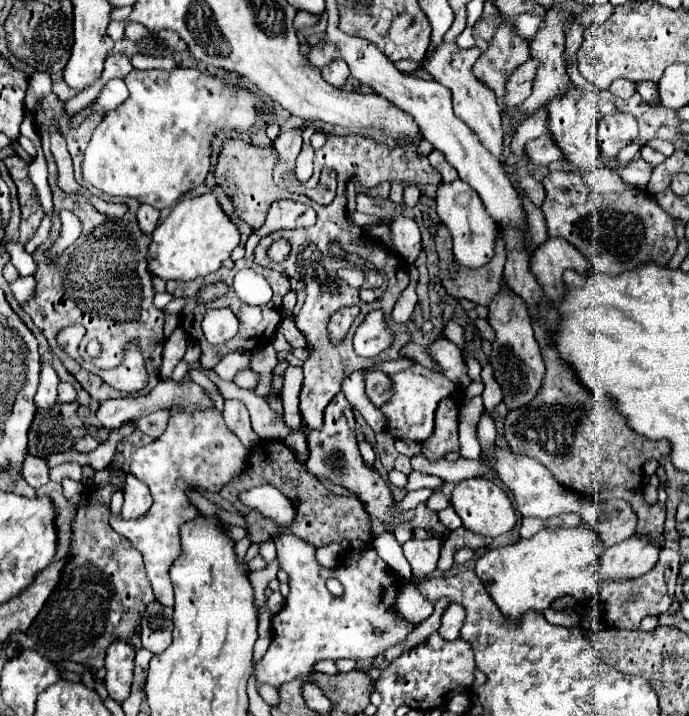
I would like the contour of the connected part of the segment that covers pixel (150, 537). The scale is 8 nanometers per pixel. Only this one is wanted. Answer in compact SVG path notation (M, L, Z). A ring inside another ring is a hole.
M205 410L197 414L171 412L167 430L155 442L133 452L131 474L149 486L153 504L145 516L135 520L123 520L121 516L110 512L109 524L117 534L125 536L141 552L145 572L161 604L173 606L175 594L169 570L183 552L179 530L185 522L195 520L199 514L187 492L191 488L219 492L233 476L237 476L237 472L241 472L241 468L245 468L245 452L247 448L227 428L223 416L217 410Z

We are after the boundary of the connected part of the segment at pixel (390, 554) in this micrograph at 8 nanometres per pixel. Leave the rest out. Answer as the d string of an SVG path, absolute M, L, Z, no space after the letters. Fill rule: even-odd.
M387 528L379 538L373 540L373 548L375 548L377 554L393 568L393 572L395 572L399 578L403 578L403 580L409 582L409 562L405 560L403 552L401 552L401 546L399 546L399 542L395 540L391 528Z

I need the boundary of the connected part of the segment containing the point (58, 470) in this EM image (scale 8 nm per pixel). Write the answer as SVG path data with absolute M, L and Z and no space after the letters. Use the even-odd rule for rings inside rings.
M67 462L67 464L51 468L51 480L53 482L61 482L63 478L71 478L75 482L81 482L81 466L75 462Z

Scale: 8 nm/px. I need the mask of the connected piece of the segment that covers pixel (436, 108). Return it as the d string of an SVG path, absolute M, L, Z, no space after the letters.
M337 30L329 38L325 36L317 46L311 48L309 62L317 68L323 68L333 58L343 58L349 64L351 76L355 76L355 78L359 76L357 80L361 84L367 84L379 96L385 96L391 104L395 104L403 112L409 112L413 116L413 120L417 122L417 126L421 128L423 138L429 140L437 150L441 150L445 154L447 162L459 172L461 180L465 180L467 184L471 184L477 190L485 208L489 208L489 214L495 220L515 220L517 216L521 216L525 220L525 212L521 212L521 208L517 208L517 196L513 196L511 182L503 174L501 164L493 158L493 154L489 150L483 148L483 144L469 130L469 126L461 118L455 116L447 88L443 88L435 80L421 80L411 74L399 72L391 60L385 60L383 52L375 44L355 38L355 36L341 34Z

